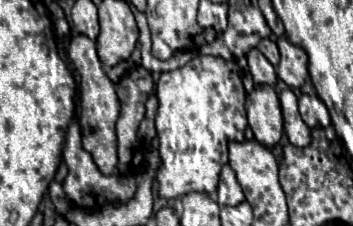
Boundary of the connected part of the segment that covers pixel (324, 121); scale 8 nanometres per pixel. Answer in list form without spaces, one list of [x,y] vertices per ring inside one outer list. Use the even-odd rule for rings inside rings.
[[[302,94],[298,106],[300,106],[300,116],[308,128],[326,128],[331,125],[328,109],[318,96]]]

